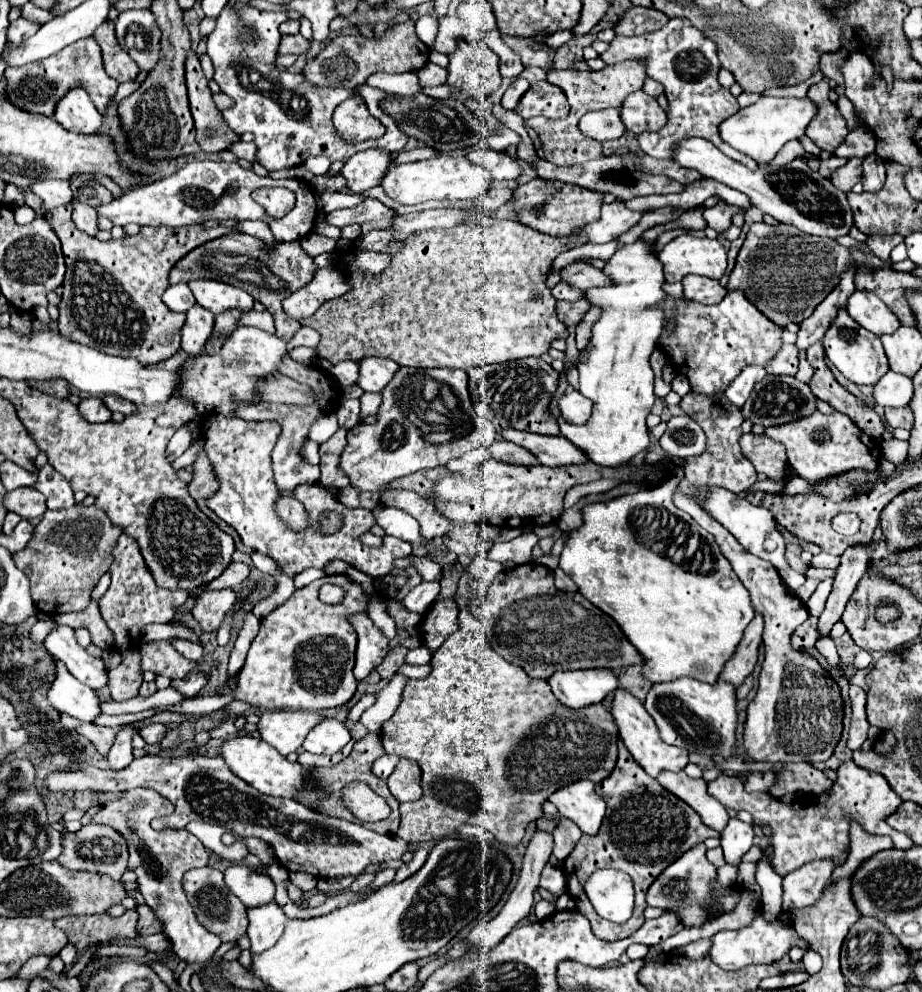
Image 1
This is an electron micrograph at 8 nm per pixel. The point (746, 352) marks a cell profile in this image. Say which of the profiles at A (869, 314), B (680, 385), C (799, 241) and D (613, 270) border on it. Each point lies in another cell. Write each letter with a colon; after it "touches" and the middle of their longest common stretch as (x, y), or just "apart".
A: apart
B: touches (687, 379)
C: touches (756, 307)
D: touches (663, 320)

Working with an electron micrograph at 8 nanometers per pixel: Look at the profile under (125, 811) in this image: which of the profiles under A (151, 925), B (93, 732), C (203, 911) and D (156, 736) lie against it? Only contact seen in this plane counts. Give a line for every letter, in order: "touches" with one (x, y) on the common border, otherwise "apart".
A: touches (155, 916)
B: apart
C: touches (192, 907)
D: apart

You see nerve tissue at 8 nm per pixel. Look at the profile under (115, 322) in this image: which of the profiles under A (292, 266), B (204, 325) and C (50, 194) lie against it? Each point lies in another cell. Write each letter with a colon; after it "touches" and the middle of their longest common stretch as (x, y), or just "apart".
A: touches (194, 249)
B: touches (181, 330)
C: touches (56, 207)

